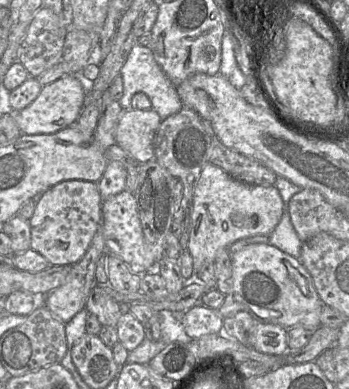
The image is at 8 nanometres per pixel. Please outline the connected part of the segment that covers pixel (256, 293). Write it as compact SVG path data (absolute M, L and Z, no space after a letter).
M264 243L249 244L232 255L232 289L225 295L218 313L227 318L239 311L247 311L258 323L273 324L284 329L304 327L315 330L320 326L321 301L308 270L295 258L275 246Z

